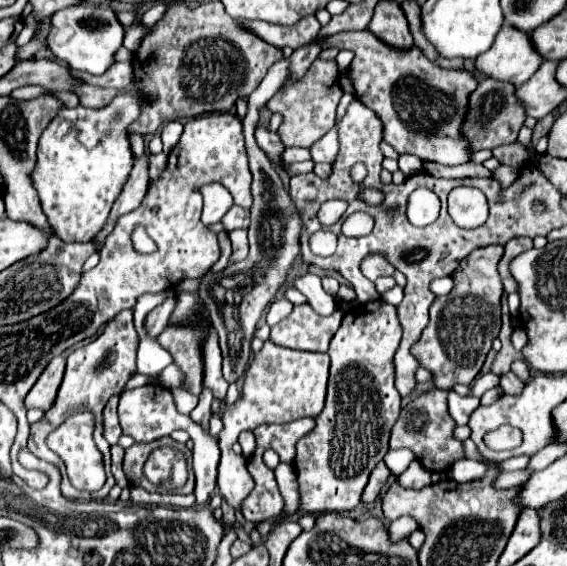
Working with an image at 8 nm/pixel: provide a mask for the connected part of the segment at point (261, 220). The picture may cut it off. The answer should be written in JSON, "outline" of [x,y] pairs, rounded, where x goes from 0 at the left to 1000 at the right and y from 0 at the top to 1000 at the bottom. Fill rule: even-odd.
{"outline":[[[499,102],[474,120],[457,155],[439,170],[439,194],[436,205],[429,208],[429,237],[446,307],[446,325],[443,325],[446,360],[439,367],[443,371],[439,452],[425,463],[411,463],[400,477],[386,484],[365,484],[351,512],[351,523],[365,537],[376,580],[386,590],[386,608],[393,622],[393,664],[400,668],[400,675],[414,675],[432,661],[443,625],[443,597],[453,580],[453,569],[464,558],[467,544],[481,534],[485,519],[503,509],[506,484],[520,470],[520,456],[531,449],[531,431],[527,431],[527,417],[534,406],[531,375],[520,367],[506,339],[506,329],[499,325],[499,314],[485,304],[481,290],[474,286],[467,269],[460,269],[446,240],[457,212],[457,191],[481,173],[481,166],[503,148],[506,134],[510,134],[510,102]]]}

